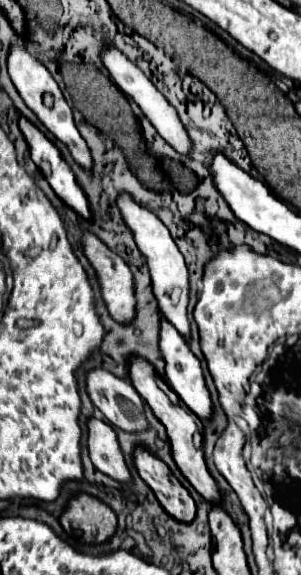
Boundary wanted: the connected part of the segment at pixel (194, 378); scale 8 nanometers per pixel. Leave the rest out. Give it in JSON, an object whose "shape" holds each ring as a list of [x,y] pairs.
{"shape":[[[166,319],[162,321],[162,329],[160,329],[160,351],[162,351],[162,357],[166,361],[166,381],[168,385],[174,389],[174,393],[196,413],[200,415],[204,421],[212,419],[212,397],[210,397],[210,391],[206,387],[206,381],[204,381],[204,373],[202,373],[202,365],[198,361],[198,357],[190,351],[186,339],[182,339],[182,335],[174,329],[172,323],[168,323]]]}

